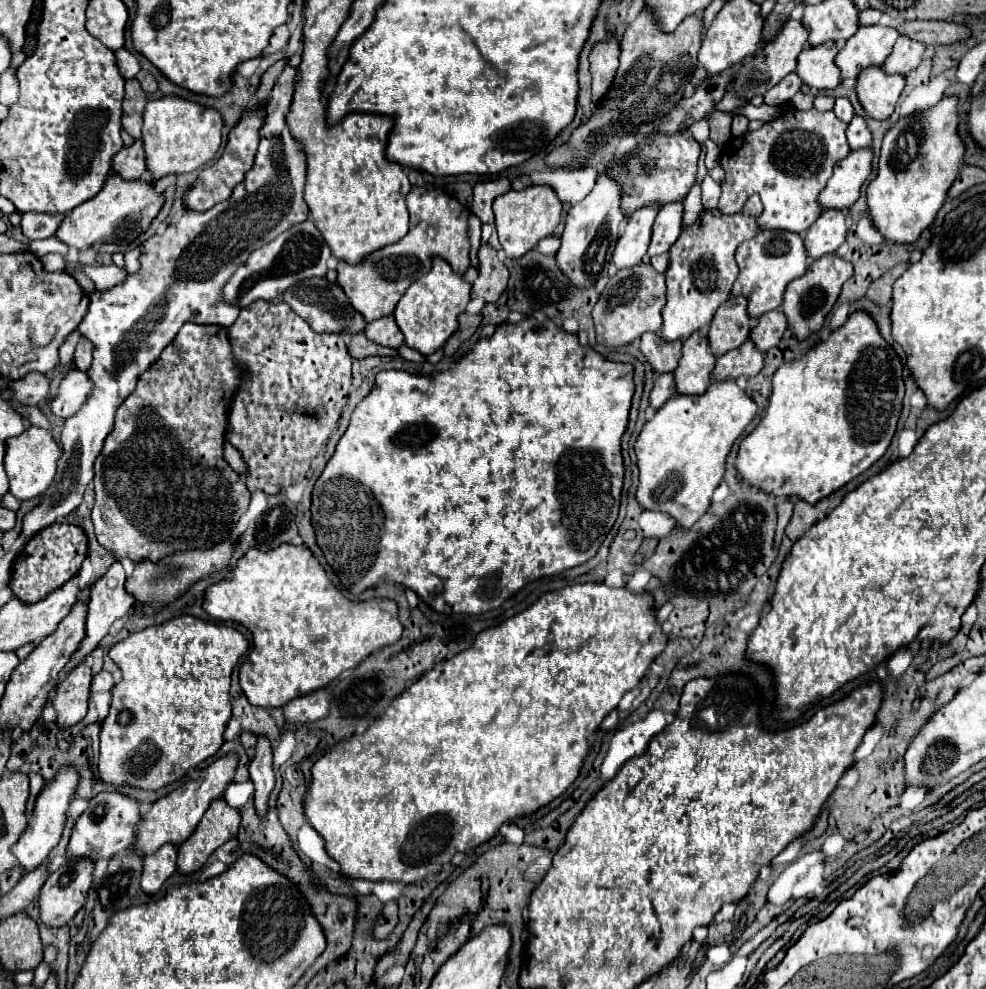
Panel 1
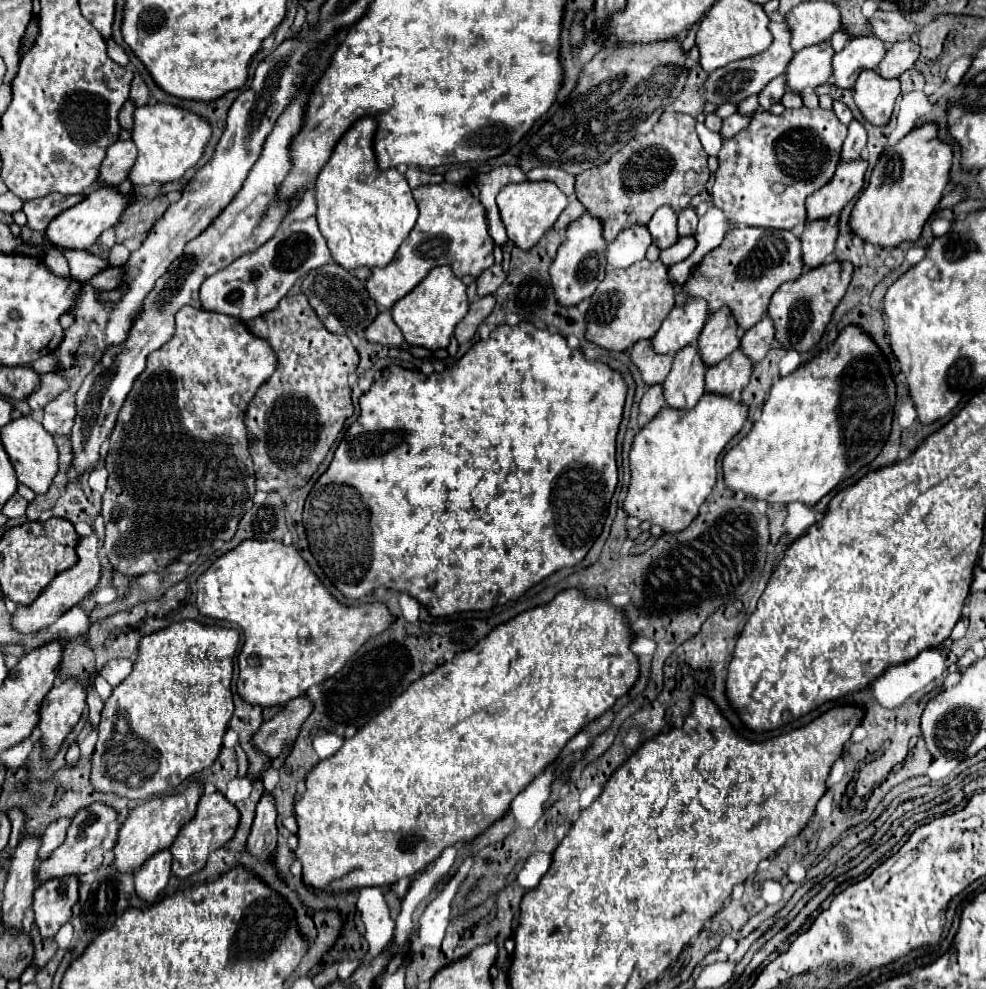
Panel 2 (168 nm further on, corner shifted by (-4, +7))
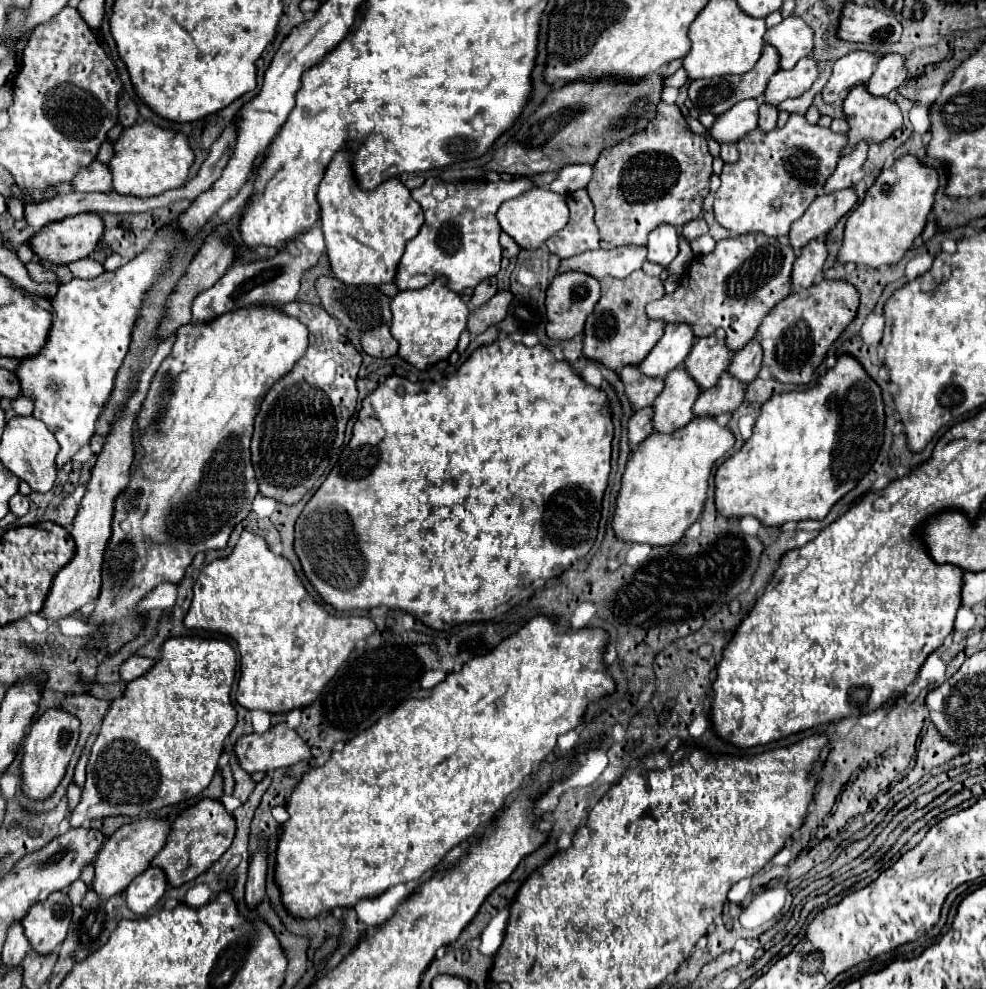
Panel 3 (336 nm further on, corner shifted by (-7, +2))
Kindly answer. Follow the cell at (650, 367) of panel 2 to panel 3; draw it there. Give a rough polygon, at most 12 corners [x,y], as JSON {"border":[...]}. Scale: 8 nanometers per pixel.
{"border":[[623,367],[625,395],[639,411],[653,405],[661,379],[645,377],[637,367]]}

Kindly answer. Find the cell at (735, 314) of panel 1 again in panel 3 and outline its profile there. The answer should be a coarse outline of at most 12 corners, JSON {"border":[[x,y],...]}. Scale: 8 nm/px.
{"border":[[723,331],[695,341],[683,367],[705,391],[733,353]]}

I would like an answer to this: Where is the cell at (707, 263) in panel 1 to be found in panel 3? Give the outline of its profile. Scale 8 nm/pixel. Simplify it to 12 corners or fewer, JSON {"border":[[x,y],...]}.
{"border":[[665,325],[639,371],[665,379],[695,339],[689,325]]}

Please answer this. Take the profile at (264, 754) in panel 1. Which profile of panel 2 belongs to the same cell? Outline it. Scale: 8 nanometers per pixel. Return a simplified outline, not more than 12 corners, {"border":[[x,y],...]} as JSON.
{"border":[[266,790],[256,806],[248,852],[266,858],[276,848],[274,796]]}

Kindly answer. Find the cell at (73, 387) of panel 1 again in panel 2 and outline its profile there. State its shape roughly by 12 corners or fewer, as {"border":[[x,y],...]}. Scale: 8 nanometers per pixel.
{"border":[[56,372],[42,376],[28,404],[40,412],[52,402],[70,382]]}

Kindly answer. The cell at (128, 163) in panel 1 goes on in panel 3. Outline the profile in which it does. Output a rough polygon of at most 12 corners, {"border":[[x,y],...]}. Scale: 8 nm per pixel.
{"border":[[91,163],[73,177],[73,191],[109,193],[111,171]]}

